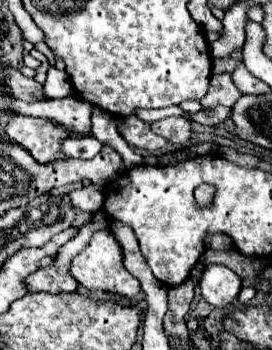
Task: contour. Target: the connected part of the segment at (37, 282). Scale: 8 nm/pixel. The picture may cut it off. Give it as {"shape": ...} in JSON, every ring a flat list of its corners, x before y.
{"shape":[[95,221,95,225,91,223,85,223,79,233,75,235,75,239,67,241,55,263,53,265,47,265,45,269,37,269,35,273,31,273,27,279,25,279,25,287,29,293,51,293,51,295,59,295,59,293,73,293,77,291,77,281,71,277,69,273,69,261,83,249,87,247,87,241,91,239,91,233,99,231,99,229,107,229,107,221]]}

